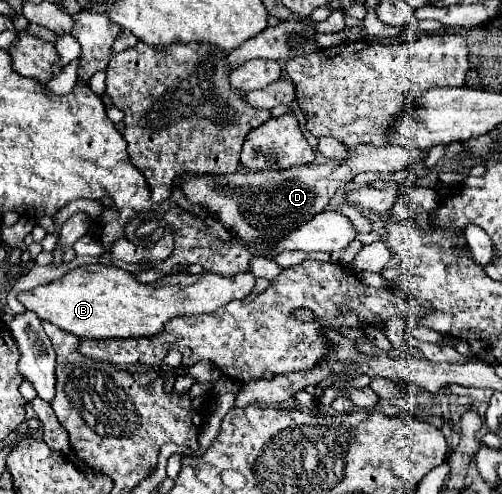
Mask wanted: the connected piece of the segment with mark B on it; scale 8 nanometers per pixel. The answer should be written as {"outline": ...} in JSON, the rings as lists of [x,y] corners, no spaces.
{"outline":[[[83,265],[71,269],[67,277],[39,285],[31,291],[19,293],[17,299],[25,309],[77,337],[87,339],[127,339],[153,337],[161,333],[163,325],[179,315],[213,313],[231,299],[243,299],[255,285],[253,273],[239,273],[237,277],[223,277],[215,273],[173,274],[154,283],[143,285],[131,273],[103,265]]]}

